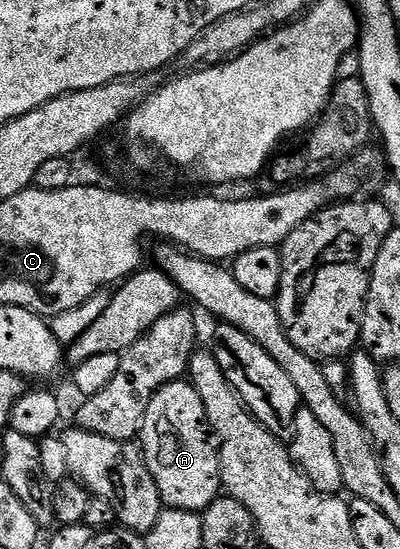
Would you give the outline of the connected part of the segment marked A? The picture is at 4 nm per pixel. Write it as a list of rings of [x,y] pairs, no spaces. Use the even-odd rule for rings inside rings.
[[[191,380],[172,381],[150,399],[138,445],[150,475],[154,475],[160,500],[167,508],[200,515],[221,496],[220,447],[208,424],[206,407],[202,407],[202,399]]]

